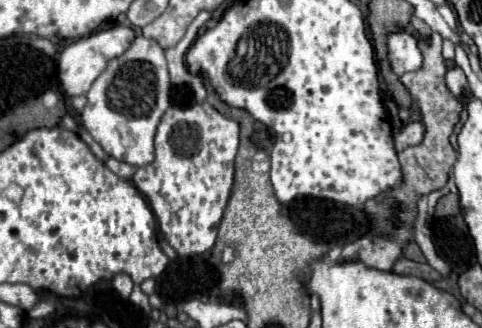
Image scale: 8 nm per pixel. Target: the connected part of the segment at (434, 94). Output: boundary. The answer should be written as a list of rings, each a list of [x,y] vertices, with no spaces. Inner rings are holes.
[[[432,32],[430,42],[422,42],[420,48],[424,52],[424,68],[420,72],[400,76],[400,82],[410,92],[412,104],[418,106],[420,122],[426,128],[424,140],[416,146],[406,148],[400,154],[402,182],[362,204],[362,210],[368,216],[368,230],[358,240],[346,244],[342,250],[342,260],[358,258],[358,260],[364,260],[364,264],[378,268],[378,270],[392,270],[394,262],[398,258],[402,258],[402,252],[414,234],[420,198],[446,186],[450,172],[454,168],[456,156],[458,156],[450,144],[450,134],[454,130],[454,124],[460,118],[462,104],[444,86],[446,66],[444,66],[444,58],[442,58],[442,36],[438,32]]]

